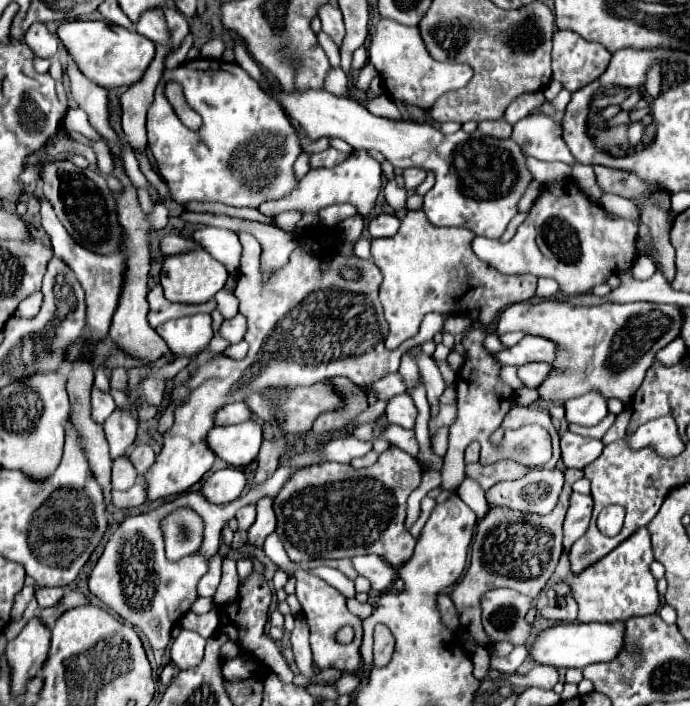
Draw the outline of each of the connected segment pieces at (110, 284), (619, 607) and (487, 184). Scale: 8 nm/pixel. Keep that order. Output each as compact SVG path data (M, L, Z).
M38 196L40 202L40 214L42 214L42 228L46 230L46 234L52 240L52 250L54 254L58 254L58 258L66 258L66 264L72 266L76 278L80 280L82 288L86 290L86 322L88 328L82 336L90 338L90 334L108 334L110 328L110 318L114 314L114 306L118 306L118 294L122 288L122 274L126 270L126 256L124 254L96 254L84 246L80 246L78 242L74 242L74 238L66 232L66 228L60 224L60 220L56 218L50 202L44 196Z
M638 530L638 534L630 536L614 552L606 554L602 560L588 566L580 574L572 572L568 552L564 550L546 588L552 588L554 584L560 582L570 586L572 598L578 604L578 622L616 622L634 616L648 616L648 614L656 614L660 606L656 578L650 572L652 562L654 562L654 554L650 544L650 534L648 530Z
M282 90L276 92L278 104L286 110L286 114L300 124L300 128L308 134L308 138L318 140L320 136L336 136L348 142L354 150L378 150L394 168L424 168L426 172L434 172L434 186L424 196L422 210L434 226L462 226L472 230L476 236L500 238L508 226L508 222L518 214L518 200L524 196L528 184L534 180L522 148L514 140L498 140L480 130L466 134L458 130L456 134L444 136L440 128L432 124L418 124L410 120L390 120L382 116L370 114L360 102L350 98L338 98L326 90L306 90L286 94Z

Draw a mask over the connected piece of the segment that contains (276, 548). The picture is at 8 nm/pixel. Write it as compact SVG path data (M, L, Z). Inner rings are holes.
M273 532L266 538L262 548L264 552L266 552L266 556L268 556L278 568L282 568L282 570L286 570L286 572L294 572L294 570L298 570L298 566L302 566L302 564L290 562L290 558L286 556L286 552L284 552L284 548L282 548L282 542L280 542L280 537L276 532Z

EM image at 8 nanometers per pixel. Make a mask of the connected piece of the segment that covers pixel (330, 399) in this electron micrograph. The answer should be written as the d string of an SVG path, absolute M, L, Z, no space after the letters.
M312 384L312 386L300 386L298 390L292 390L286 398L286 402L280 402L282 410L286 412L286 422L282 422L284 434L298 434L308 432L312 428L312 422L322 410L336 410L340 408L340 396L328 386L328 384Z

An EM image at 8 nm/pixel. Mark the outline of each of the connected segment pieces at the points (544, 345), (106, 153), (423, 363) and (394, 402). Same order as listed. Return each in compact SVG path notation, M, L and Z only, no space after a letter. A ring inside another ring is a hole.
M524 336L516 346L512 348L504 348L496 354L492 354L496 358L496 362L500 364L512 364L512 366L522 366L526 362L552 362L554 360L554 344L546 338L540 336Z
M92 142L92 148L94 148L94 152L96 152L96 160L98 160L98 170L102 172L102 174L110 174L110 170L114 170L112 168L112 158L110 158L110 150L108 150L108 146L104 144L104 142Z
M412 350L412 354L418 360L420 366L420 374L424 376L424 386L428 392L428 404L430 404L430 416L436 418L438 410L440 410L440 396L446 390L446 382L438 370L438 366L434 364L434 360L426 354L422 354L420 350Z
M400 394L400 396L394 396L388 402L386 416L388 416L390 424L398 424L398 426L402 426L406 430L414 430L418 410L416 410L410 394Z

